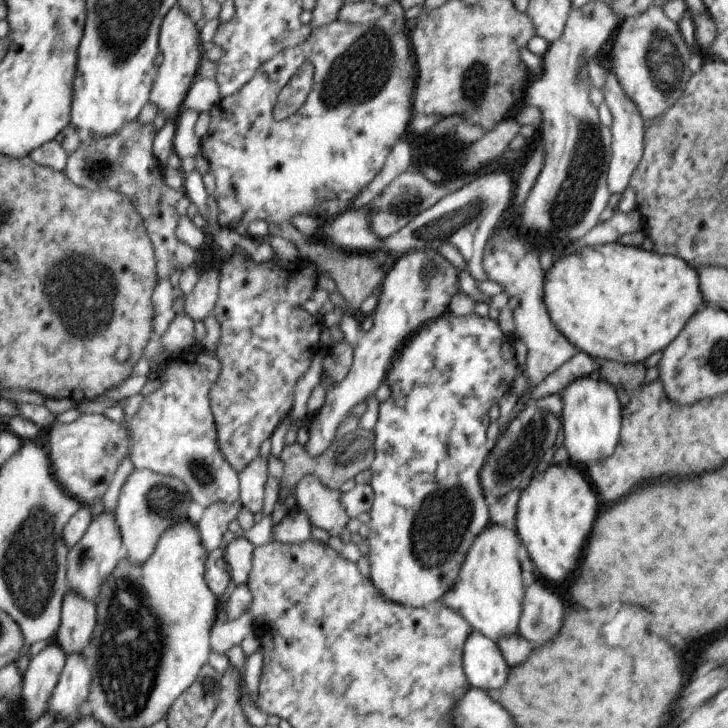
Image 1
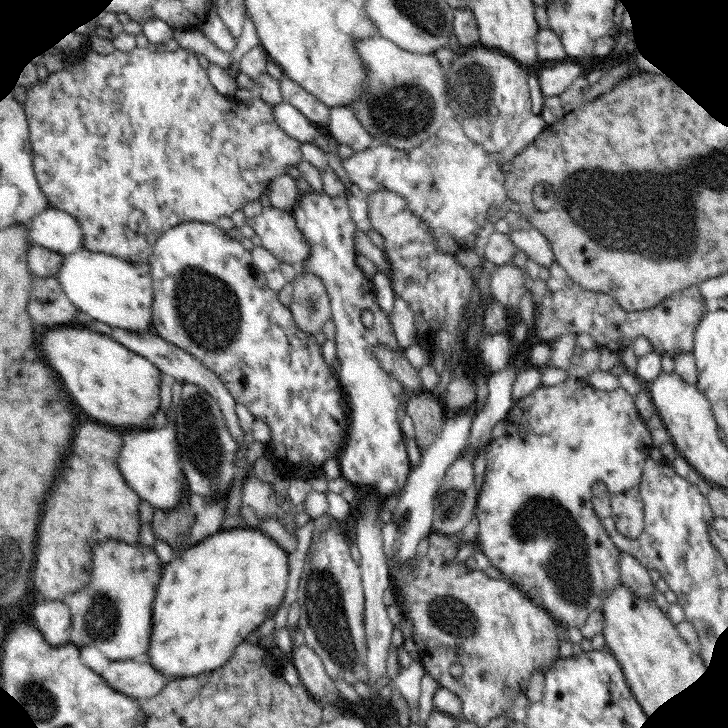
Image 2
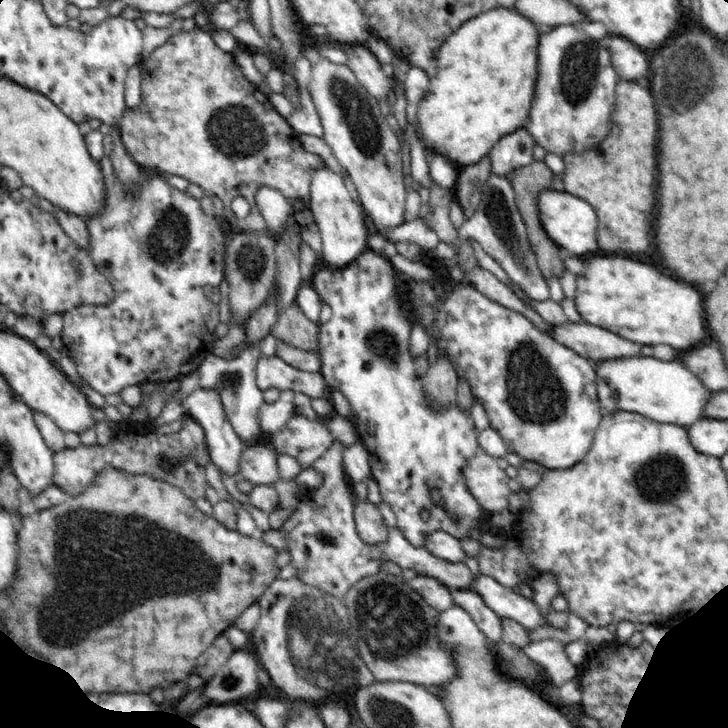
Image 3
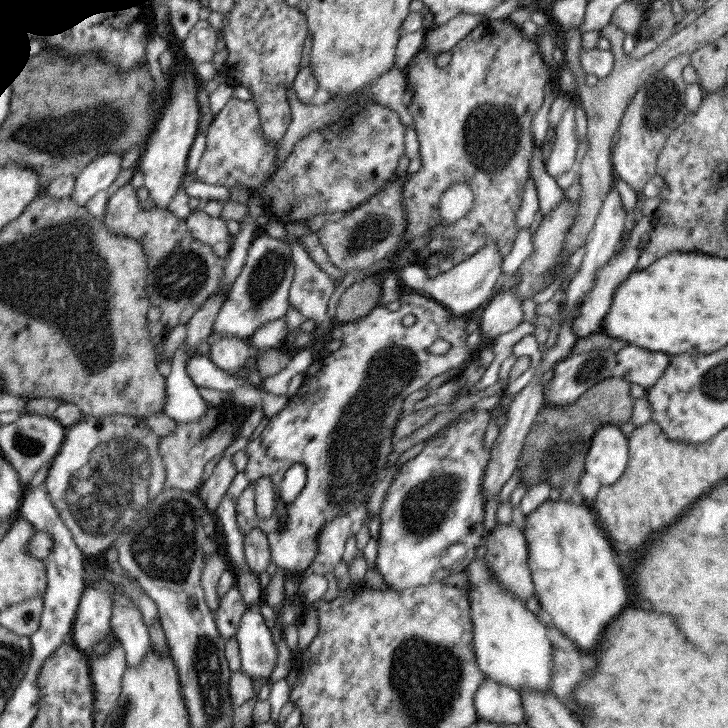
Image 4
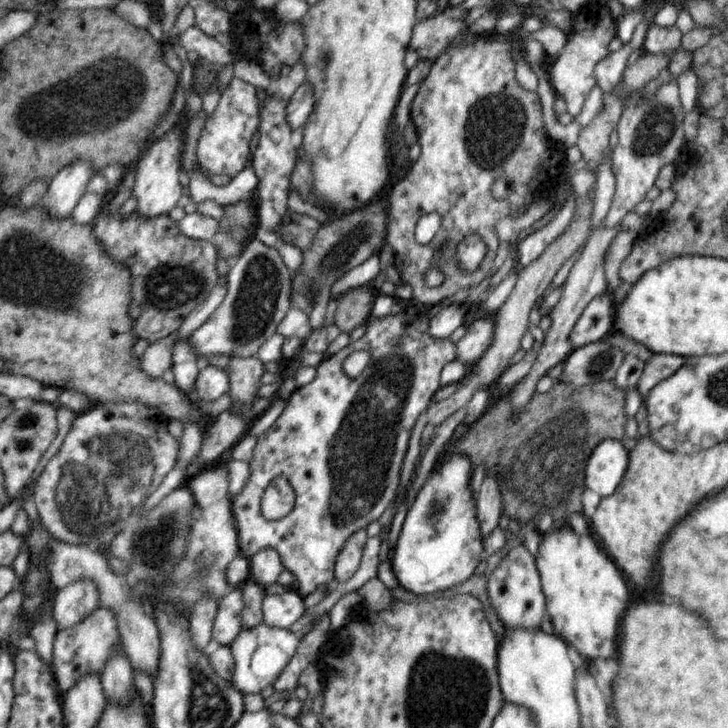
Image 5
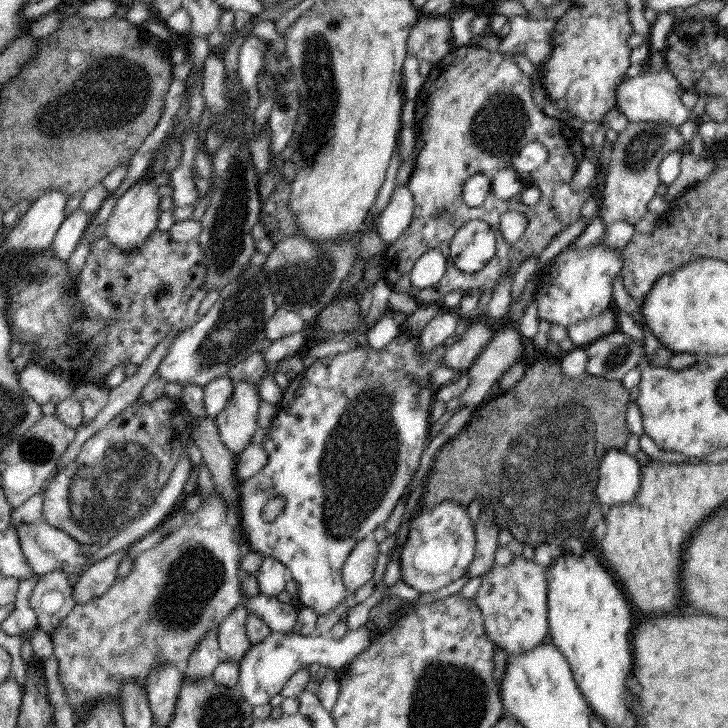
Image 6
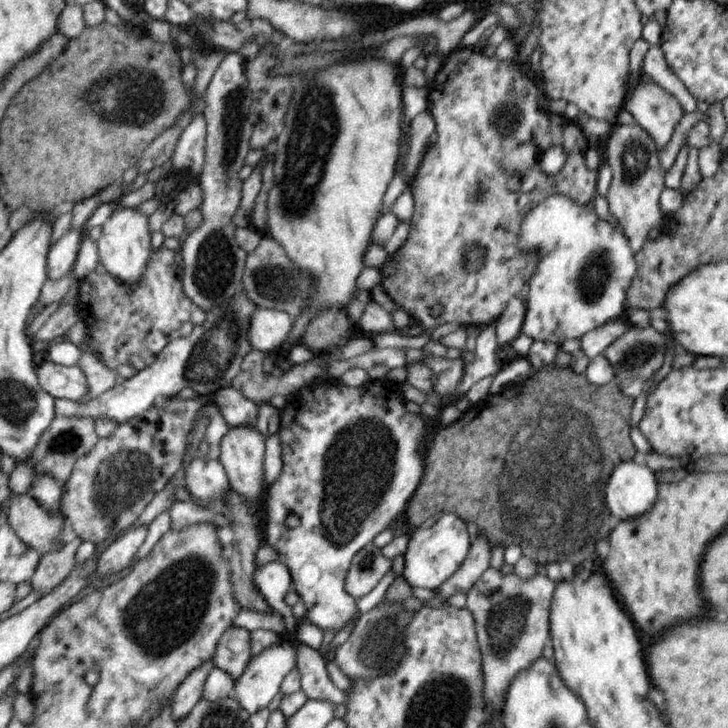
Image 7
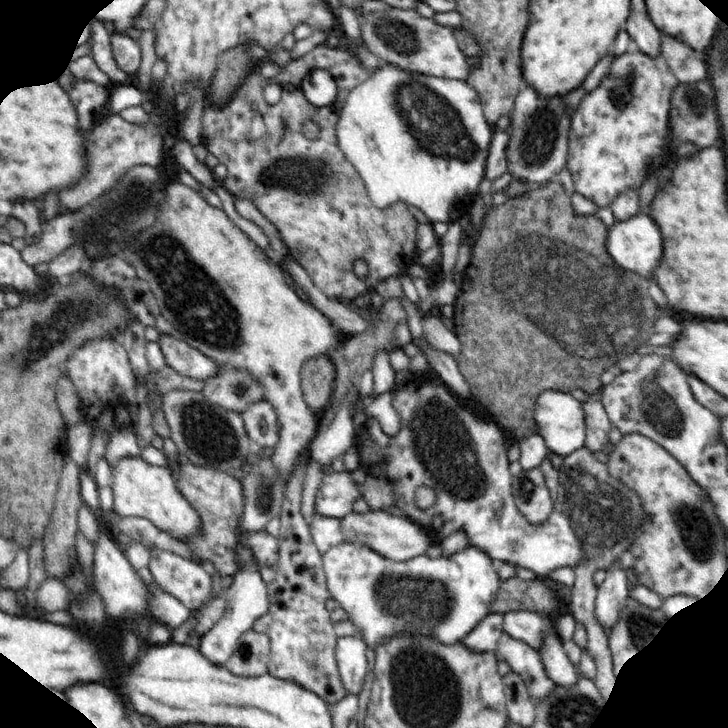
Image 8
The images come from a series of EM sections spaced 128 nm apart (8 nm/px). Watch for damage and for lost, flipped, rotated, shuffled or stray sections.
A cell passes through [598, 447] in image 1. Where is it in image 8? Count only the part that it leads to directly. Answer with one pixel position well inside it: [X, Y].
[636, 243]

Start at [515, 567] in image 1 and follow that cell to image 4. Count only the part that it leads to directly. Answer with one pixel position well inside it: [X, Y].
[513, 652]

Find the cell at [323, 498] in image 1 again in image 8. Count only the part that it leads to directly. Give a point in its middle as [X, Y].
[531, 492]

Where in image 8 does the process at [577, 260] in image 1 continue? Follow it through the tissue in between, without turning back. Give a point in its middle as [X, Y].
[579, 12]

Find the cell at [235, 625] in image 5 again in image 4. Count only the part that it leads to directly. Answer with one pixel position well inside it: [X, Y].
[232, 608]

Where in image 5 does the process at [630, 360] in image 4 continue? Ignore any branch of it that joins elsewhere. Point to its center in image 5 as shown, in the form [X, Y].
[657, 369]

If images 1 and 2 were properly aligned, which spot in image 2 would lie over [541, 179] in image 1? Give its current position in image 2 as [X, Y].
[366, 615]

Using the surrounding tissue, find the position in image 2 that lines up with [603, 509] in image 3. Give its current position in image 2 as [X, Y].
[156, 175]

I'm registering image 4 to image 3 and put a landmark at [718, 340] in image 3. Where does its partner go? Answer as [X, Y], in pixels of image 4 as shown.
[583, 642]

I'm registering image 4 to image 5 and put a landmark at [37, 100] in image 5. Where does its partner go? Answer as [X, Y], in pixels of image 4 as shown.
[44, 123]

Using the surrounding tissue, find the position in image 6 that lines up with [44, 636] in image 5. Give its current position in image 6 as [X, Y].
[56, 631]

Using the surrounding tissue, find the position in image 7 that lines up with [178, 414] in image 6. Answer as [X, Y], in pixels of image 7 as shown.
[186, 413]

